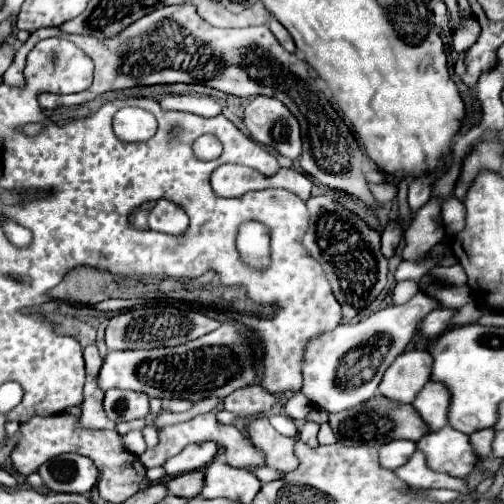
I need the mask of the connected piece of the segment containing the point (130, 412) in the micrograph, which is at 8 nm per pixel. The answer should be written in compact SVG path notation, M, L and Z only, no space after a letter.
M109 390L105 392L103 408L113 422L145 418L149 414L149 396L133 390Z

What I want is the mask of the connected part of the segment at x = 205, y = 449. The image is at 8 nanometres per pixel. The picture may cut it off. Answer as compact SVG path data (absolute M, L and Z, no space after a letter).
M201 442L201 444L185 446L177 456L165 462L167 476L177 476L177 474L185 474L185 472L207 466L217 456L217 450L219 446L215 442Z

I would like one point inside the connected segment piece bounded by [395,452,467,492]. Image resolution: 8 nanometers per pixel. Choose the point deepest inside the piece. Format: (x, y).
(415, 473)

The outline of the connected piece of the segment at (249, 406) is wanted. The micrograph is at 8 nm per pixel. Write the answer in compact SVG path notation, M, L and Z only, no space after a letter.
M259 384L243 386L225 398L225 410L237 416L253 416L253 414L259 416L267 412L273 404L275 404L275 396L265 392Z

